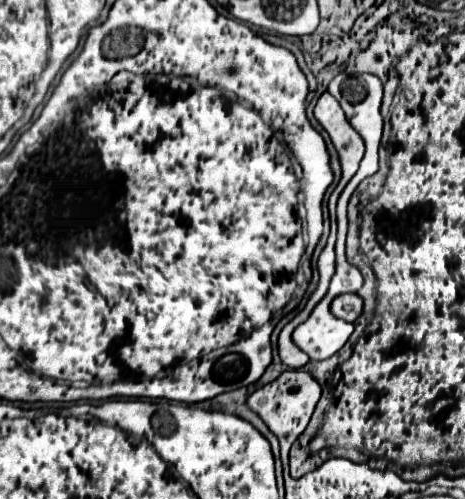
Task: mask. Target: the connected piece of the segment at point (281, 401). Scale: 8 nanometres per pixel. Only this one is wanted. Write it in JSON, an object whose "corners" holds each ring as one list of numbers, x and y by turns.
{"corners":[[286,370,282,372,274,382,258,388,250,398,248,398,248,408,254,410,264,422,266,426,278,436,280,442,284,442,284,436,288,436,292,442,284,442,284,446,280,446,282,456,286,456,290,452,290,446,294,444,294,440,298,438,308,426,310,416,316,408,316,402,320,400,320,384,302,370]]}

